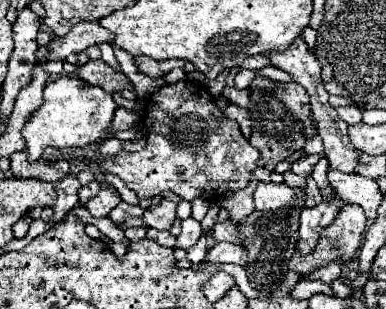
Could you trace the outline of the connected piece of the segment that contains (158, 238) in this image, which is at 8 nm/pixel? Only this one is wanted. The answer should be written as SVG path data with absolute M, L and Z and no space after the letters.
M148 228L146 236L148 236L150 240L154 240L156 244L160 244L160 246L168 246L168 248L174 248L174 240L176 240L176 238L174 238L170 232L160 232L160 230Z

